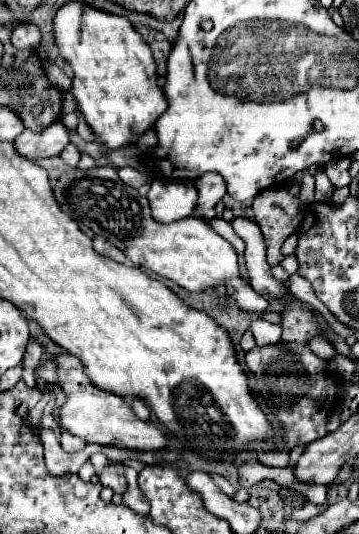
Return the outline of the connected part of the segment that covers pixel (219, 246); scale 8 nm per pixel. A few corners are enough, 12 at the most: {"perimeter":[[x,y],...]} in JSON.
{"perimeter":[[111,165],[53,183],[71,219],[187,291],[269,301],[201,217],[155,221]]}

